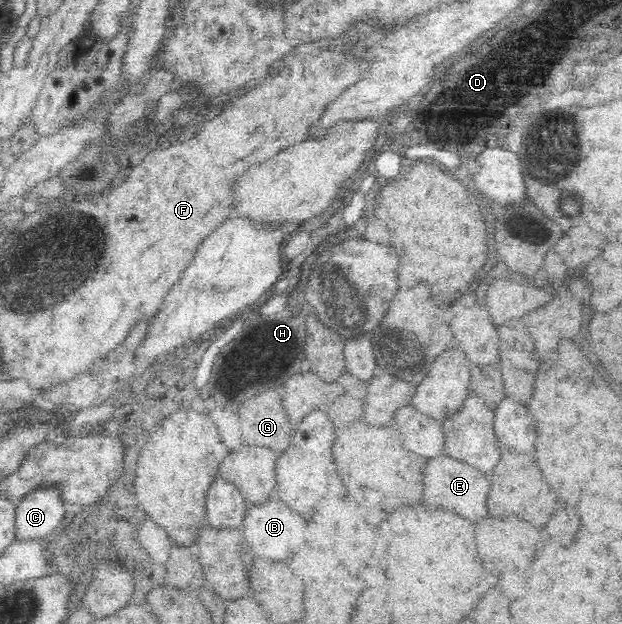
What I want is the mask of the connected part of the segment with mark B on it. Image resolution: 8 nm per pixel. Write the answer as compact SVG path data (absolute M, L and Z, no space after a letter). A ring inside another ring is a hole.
M279 500L253 504L245 510L245 518L243 518L243 534L247 538L247 544L253 548L253 552L259 556L277 558L277 560L291 558L291 552L295 552L297 546L303 544L303 538L307 532L305 528L307 528L305 520ZM293 544L295 544L295 548L293 548Z

